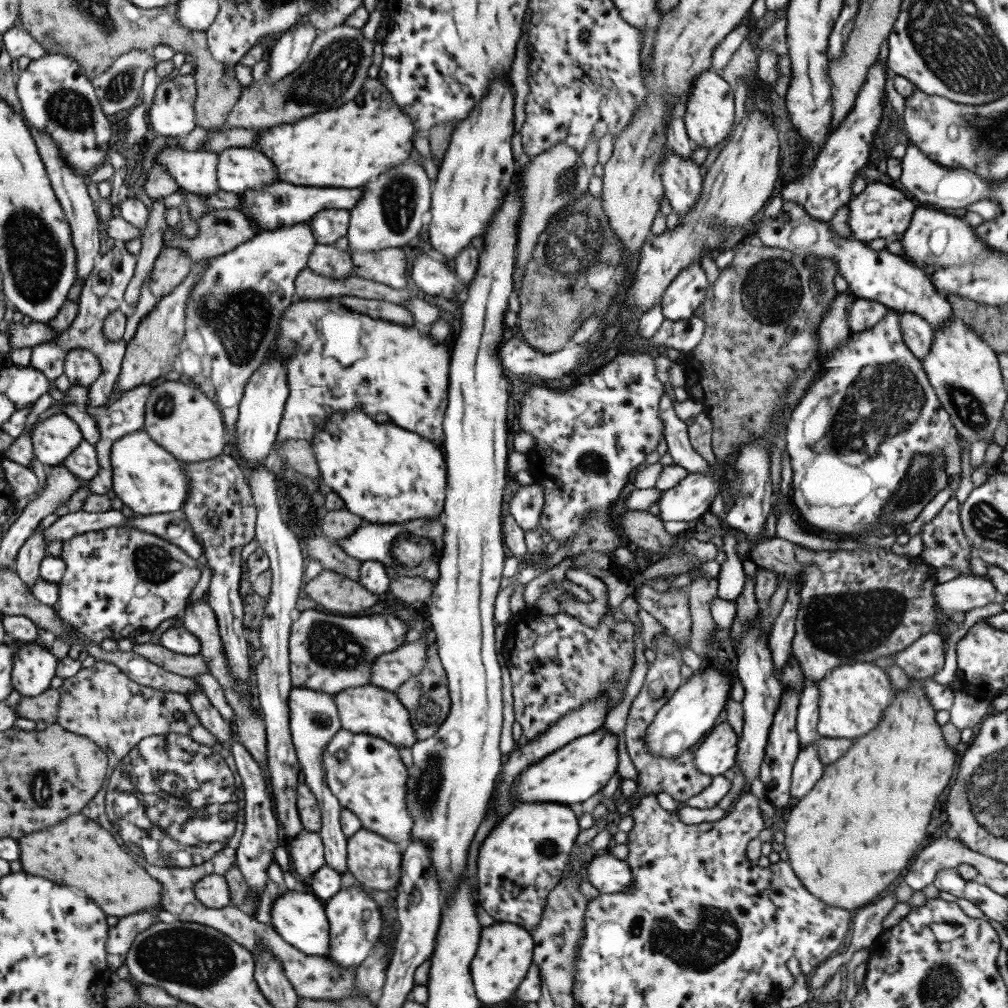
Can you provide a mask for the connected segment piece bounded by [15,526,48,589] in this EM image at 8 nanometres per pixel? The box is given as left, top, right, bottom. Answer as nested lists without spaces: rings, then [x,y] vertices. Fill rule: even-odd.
[[[39,526],[34,528],[34,534],[30,534],[30,538],[22,544],[16,557],[16,573],[28,589],[32,589],[37,584],[40,578],[40,563],[48,554],[44,531],[46,530]]]

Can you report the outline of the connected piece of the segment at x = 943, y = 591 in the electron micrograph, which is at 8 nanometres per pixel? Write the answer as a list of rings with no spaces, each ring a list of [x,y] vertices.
[[[971,575],[957,577],[944,584],[937,583],[933,589],[936,613],[952,616],[954,612],[968,612],[972,608],[982,608],[997,600],[998,592],[986,577]]]

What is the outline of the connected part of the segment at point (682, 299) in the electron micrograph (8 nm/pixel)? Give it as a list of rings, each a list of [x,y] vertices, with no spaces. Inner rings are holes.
[[[700,264],[684,268],[661,298],[665,320],[688,321],[706,298],[708,285],[706,273]]]

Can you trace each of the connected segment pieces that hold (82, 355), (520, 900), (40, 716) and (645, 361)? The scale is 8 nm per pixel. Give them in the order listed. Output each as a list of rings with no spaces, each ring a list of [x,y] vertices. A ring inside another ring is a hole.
[[[72,349],[65,356],[64,374],[71,385],[88,387],[102,374],[99,358],[90,349]]]
[[[554,802],[518,804],[488,833],[477,859],[477,898],[496,923],[518,924],[533,932],[542,919],[547,896],[564,877],[580,827],[575,807]]]
[[[56,688],[48,690],[34,697],[20,696],[17,703],[13,703],[17,718],[32,721],[44,721],[47,724],[56,723],[58,718],[60,692]]]
[[[626,352],[624,354],[619,354],[610,362],[599,366],[595,371],[578,376],[574,381],[574,385],[566,390],[550,388],[546,386],[545,382],[542,385],[531,384],[529,388],[523,392],[518,417],[520,430],[534,435],[534,439],[536,439],[537,443],[527,453],[528,461],[530,461],[530,467],[527,471],[530,472],[535,483],[544,488],[545,504],[542,517],[540,518],[541,530],[547,530],[547,532],[551,534],[552,539],[557,539],[559,546],[571,540],[571,545],[566,552],[566,557],[574,557],[574,555],[586,553],[586,551],[600,551],[600,553],[608,553],[608,551],[614,552],[614,550],[621,546],[622,534],[620,530],[616,529],[614,526],[615,516],[620,509],[620,505],[617,505],[615,508],[614,505],[621,501],[623,496],[628,492],[632,471],[637,471],[645,465],[646,456],[657,450],[660,440],[665,436],[664,423],[662,423],[662,419],[660,419],[660,398],[662,398],[665,392],[664,383],[656,376],[654,358],[648,353]],[[591,509],[596,509],[596,516],[587,523],[583,523],[585,513]]]

